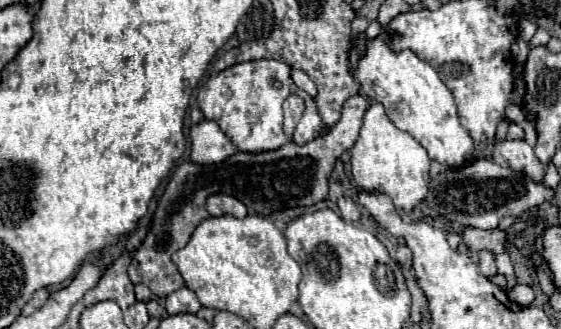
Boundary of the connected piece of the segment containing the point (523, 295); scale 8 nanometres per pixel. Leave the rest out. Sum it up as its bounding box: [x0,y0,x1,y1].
[508,284,534,306]

